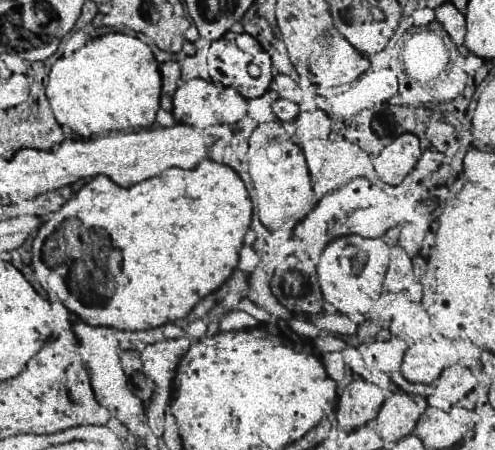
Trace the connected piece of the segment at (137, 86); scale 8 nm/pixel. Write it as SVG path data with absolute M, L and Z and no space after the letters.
M106 33L88 39L70 55L62 54L48 75L46 97L56 121L86 139L104 131L150 127L160 105L158 61L142 39Z

